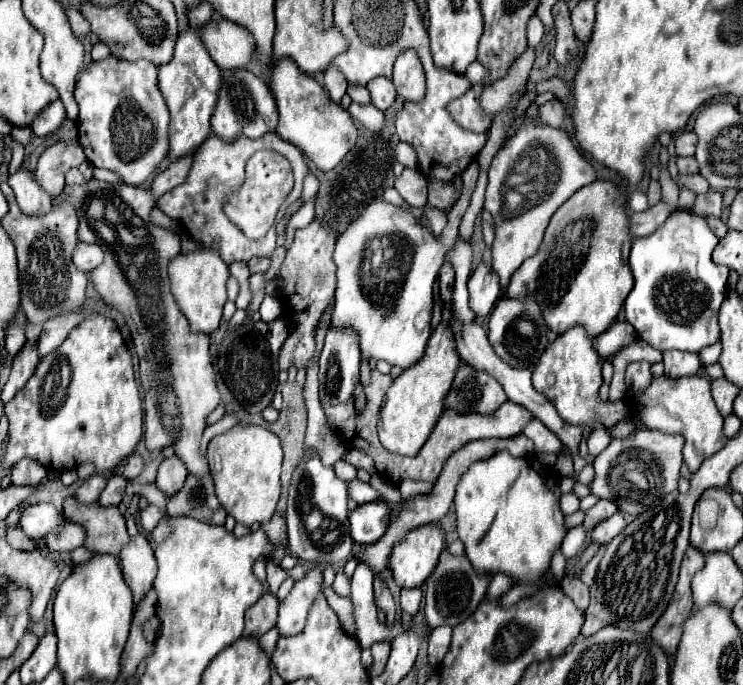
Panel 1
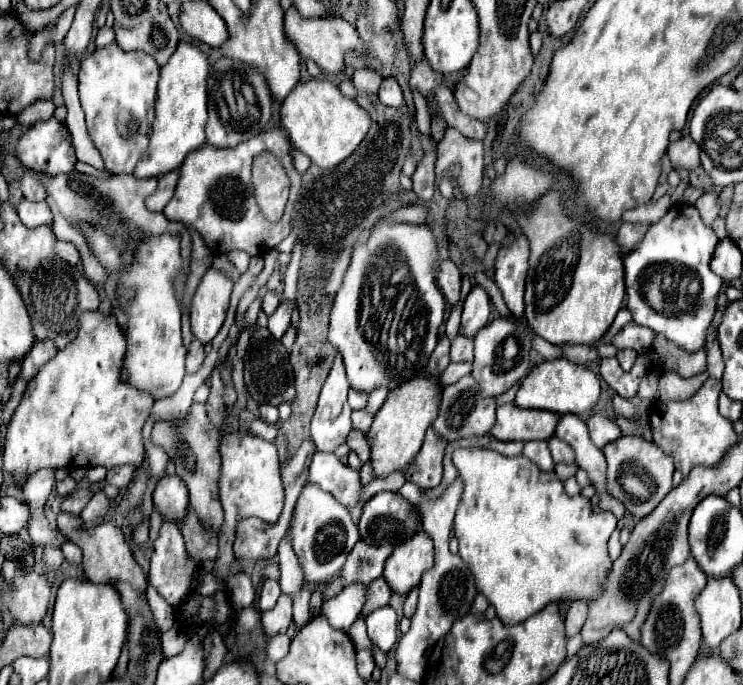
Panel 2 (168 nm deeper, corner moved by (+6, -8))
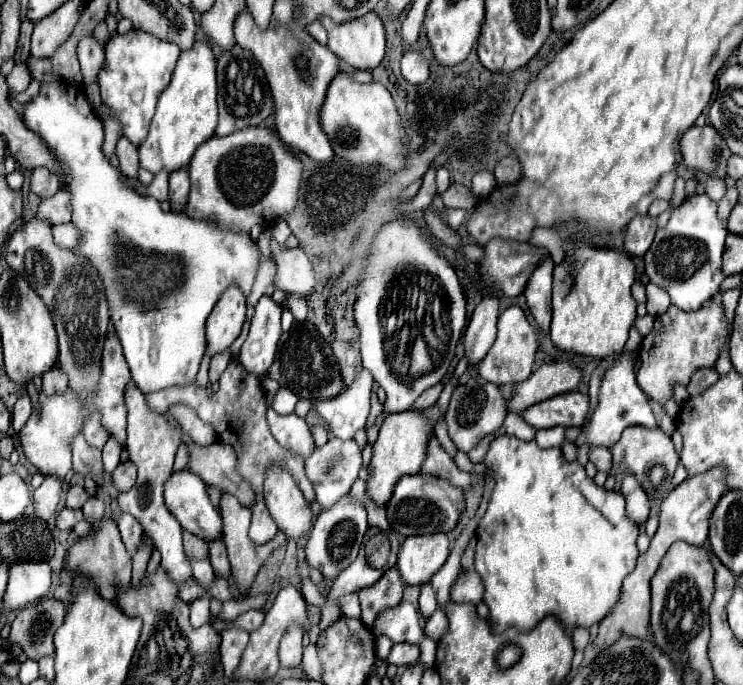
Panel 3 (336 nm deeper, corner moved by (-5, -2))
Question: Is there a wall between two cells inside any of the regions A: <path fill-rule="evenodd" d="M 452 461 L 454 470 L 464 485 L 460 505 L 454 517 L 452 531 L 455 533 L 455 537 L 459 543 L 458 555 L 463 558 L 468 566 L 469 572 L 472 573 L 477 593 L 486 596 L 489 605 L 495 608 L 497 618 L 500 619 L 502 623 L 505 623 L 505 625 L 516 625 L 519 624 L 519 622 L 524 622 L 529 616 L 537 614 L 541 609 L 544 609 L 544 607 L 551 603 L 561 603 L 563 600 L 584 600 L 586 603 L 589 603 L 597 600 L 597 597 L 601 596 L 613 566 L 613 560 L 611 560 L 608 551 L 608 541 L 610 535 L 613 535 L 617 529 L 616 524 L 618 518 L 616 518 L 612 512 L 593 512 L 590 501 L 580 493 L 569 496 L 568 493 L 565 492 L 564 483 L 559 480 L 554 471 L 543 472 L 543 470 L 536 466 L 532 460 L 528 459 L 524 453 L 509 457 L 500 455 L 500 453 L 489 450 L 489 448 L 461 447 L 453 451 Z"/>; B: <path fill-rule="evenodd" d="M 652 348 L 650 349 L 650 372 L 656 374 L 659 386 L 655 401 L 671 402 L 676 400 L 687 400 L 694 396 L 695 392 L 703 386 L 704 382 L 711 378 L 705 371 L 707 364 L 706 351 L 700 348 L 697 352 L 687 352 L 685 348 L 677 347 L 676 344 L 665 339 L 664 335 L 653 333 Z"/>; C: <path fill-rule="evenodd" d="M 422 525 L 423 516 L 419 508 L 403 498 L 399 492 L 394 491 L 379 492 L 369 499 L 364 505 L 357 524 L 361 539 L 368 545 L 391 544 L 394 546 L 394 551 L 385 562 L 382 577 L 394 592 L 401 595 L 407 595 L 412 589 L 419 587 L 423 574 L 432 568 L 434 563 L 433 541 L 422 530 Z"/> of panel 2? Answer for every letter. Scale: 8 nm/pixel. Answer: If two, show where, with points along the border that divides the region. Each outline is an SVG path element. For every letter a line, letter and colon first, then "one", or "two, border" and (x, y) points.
A: one
B: two, border (705, 371), (690, 376), (681, 376), (673, 371), (666, 371), (657, 376)
C: two, border (422, 530), (417, 531), (394, 547)

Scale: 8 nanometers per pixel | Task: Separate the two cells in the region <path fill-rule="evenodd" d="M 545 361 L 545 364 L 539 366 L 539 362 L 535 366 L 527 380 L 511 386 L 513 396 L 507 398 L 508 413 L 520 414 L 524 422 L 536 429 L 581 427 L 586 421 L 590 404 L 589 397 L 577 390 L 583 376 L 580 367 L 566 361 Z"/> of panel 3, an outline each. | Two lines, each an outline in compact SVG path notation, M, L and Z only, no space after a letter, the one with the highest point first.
M551 361L537 364L530 377L511 386L513 396L507 398L508 413L520 414L523 409L537 402L565 393L578 391L583 374L571 362Z
M575 391L532 404L520 415L524 422L536 429L581 427L586 421L589 405L589 397Z

